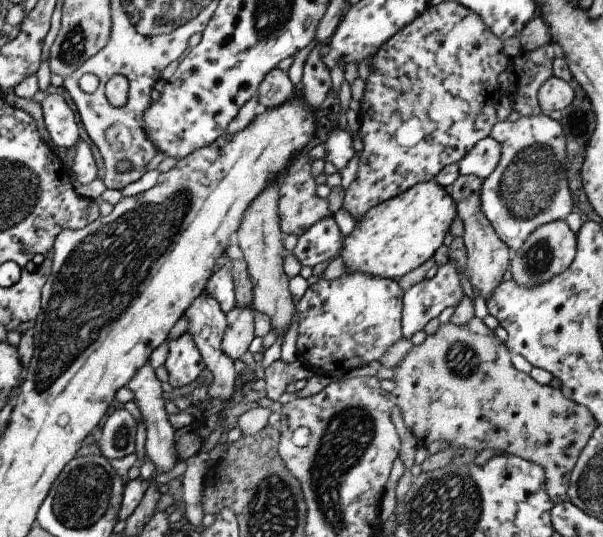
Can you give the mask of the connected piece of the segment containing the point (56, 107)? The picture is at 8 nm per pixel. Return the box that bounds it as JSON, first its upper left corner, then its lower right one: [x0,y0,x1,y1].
[40,94,78,148]

